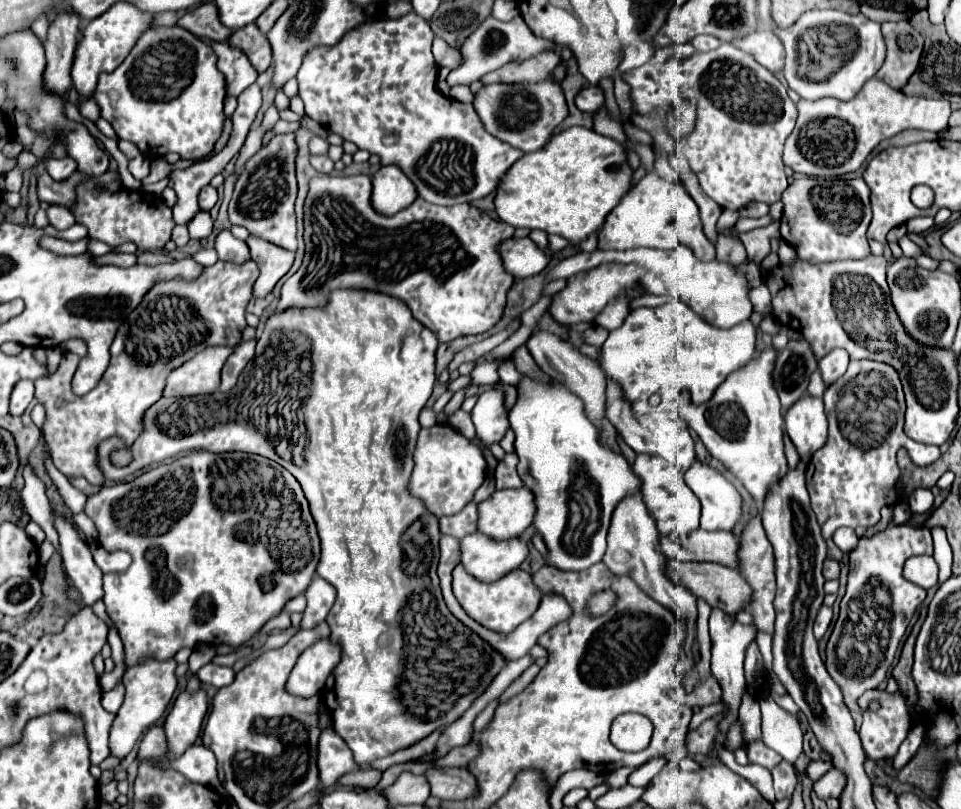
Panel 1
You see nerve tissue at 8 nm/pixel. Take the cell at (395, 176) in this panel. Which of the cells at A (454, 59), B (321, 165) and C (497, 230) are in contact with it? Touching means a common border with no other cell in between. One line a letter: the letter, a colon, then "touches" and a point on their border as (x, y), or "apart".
A: apart
B: apart
C: touches (381, 213)

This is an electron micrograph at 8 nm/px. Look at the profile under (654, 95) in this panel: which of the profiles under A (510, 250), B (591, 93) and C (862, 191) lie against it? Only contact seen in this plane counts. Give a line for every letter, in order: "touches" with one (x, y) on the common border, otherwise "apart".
A: apart
B: apart
C: touches (784, 190)

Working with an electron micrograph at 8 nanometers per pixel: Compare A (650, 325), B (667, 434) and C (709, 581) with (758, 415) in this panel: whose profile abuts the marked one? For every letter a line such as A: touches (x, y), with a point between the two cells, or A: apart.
A: touches (718, 386)
B: touches (684, 421)
C: apart

